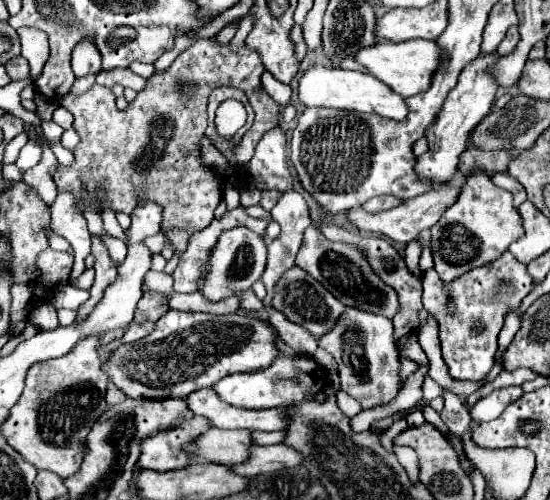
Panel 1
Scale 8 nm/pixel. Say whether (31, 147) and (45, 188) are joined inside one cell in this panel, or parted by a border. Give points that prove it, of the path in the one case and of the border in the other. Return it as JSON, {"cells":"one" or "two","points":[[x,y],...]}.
{"cells":"two","points":[[24,174],[29,169],[32,169],[33,167],[35,167],[35,165],[38,165],[41,162],[43,156],[42,145]]}

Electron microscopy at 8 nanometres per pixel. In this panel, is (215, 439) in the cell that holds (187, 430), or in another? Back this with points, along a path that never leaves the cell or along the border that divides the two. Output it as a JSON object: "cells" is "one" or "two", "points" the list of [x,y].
{"cells":"two","points":[[193,459],[191,456],[188,456],[183,447],[187,443],[194,441],[201,433],[206,433],[212,428]]}

